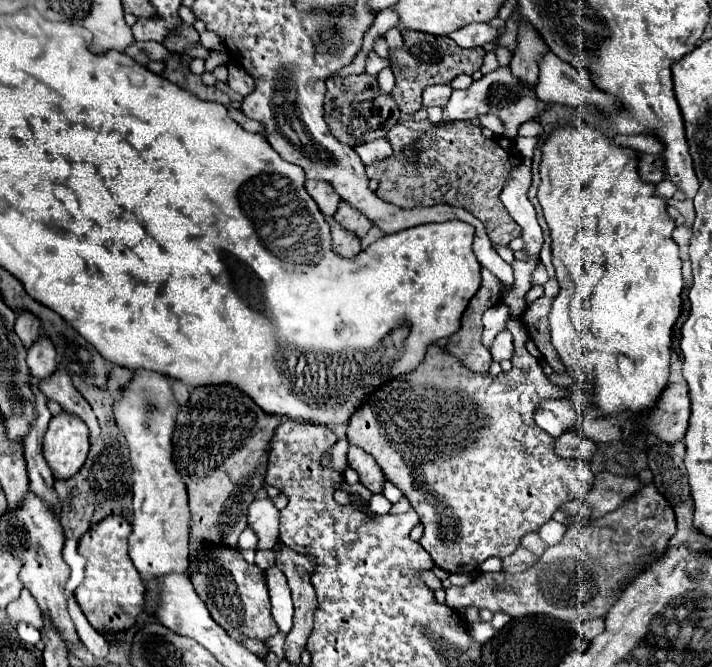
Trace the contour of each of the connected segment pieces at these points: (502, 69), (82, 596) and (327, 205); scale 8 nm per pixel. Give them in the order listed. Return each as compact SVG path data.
M499 66L497 70L485 74L481 80L473 82L467 90L455 90L451 94L451 100L447 108L429 108L429 120L433 124L443 124L443 122L455 122L455 120L475 120L481 114L495 114L503 122L503 136L509 140L517 138L517 130L521 124L539 118L541 112L549 108L549 102L543 102L537 98L535 88L527 86L525 82L517 80L511 74L509 66Z
M107 516L105 520L91 526L91 530L79 540L79 552L85 556L85 578L75 590L75 598L93 624L103 636L117 636L117 632L129 630L145 604L145 584L127 556L127 538L131 524L123 516Z
M307 180L305 188L307 188L309 196L319 204L319 210L323 212L323 216L333 216L335 214L341 198L337 196L337 192L333 190L331 184L319 182L319 180Z

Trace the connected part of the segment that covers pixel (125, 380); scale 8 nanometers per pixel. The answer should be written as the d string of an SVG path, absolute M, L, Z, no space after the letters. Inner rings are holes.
M113 370L111 372L111 378L109 378L109 390L113 392L113 394L117 394L117 392L121 392L121 388L125 388L125 384L129 384L129 380L133 378L133 372L129 372L129 370Z

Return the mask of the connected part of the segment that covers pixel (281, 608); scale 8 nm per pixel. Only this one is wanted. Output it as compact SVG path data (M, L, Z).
M273 566L267 568L267 586L269 586L269 594L271 594L271 606L273 606L273 618L279 626L279 632L287 634L293 626L293 602L291 602L291 592L285 580L285 574Z

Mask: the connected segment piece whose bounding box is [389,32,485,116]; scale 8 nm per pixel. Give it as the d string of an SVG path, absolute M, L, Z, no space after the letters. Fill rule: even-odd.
M403 32L403 48L391 48L391 70L395 74L395 88L391 96L395 98L399 110L413 116L419 110L421 94L431 84L449 84L459 74L473 74L481 68L485 50L483 48L461 48L447 36L429 36L423 32Z

